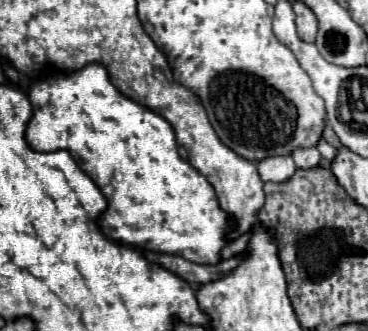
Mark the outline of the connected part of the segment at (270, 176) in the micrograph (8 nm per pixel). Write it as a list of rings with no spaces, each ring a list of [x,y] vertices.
[[[269,156],[257,162],[257,172],[263,182],[285,182],[295,172],[291,156]]]

